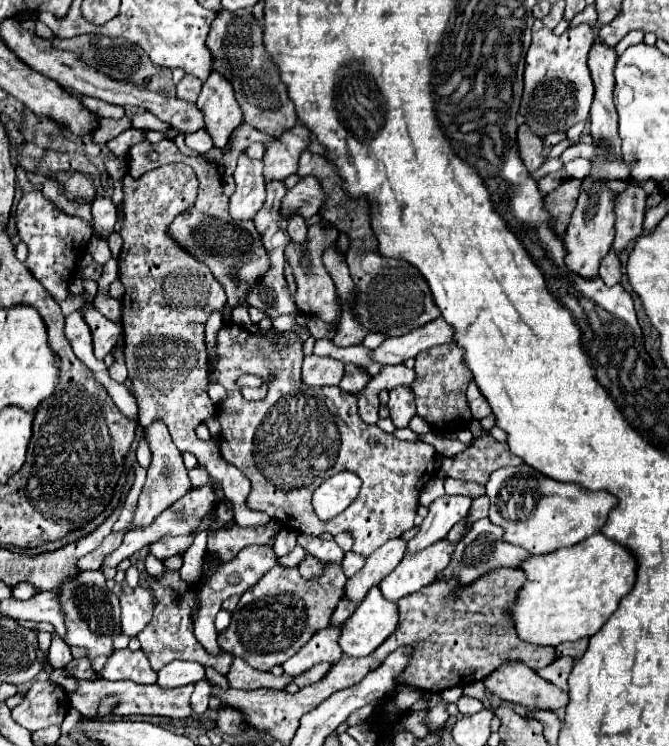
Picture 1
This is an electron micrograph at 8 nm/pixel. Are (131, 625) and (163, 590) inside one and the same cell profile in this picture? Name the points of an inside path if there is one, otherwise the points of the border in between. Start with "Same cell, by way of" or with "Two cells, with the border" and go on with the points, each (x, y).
Two cells, with the border (137, 636), (150, 623), (155, 609), (155, 597), (151, 594), (151, 590), (148, 587)

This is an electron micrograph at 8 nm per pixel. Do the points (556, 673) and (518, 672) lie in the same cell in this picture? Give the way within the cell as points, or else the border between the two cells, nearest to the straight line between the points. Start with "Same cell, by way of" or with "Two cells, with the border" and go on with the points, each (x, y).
Two cells, with the border (538, 672), (538, 675), (546, 679), (547, 682), (553, 683), (556, 687), (559, 687), (563, 692), (565, 692), (565, 694), (569, 694)

